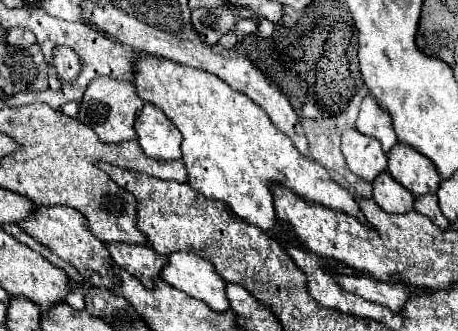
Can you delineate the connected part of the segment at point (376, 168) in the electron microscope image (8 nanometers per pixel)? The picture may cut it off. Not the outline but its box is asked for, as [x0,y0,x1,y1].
[341,127,387,181]

